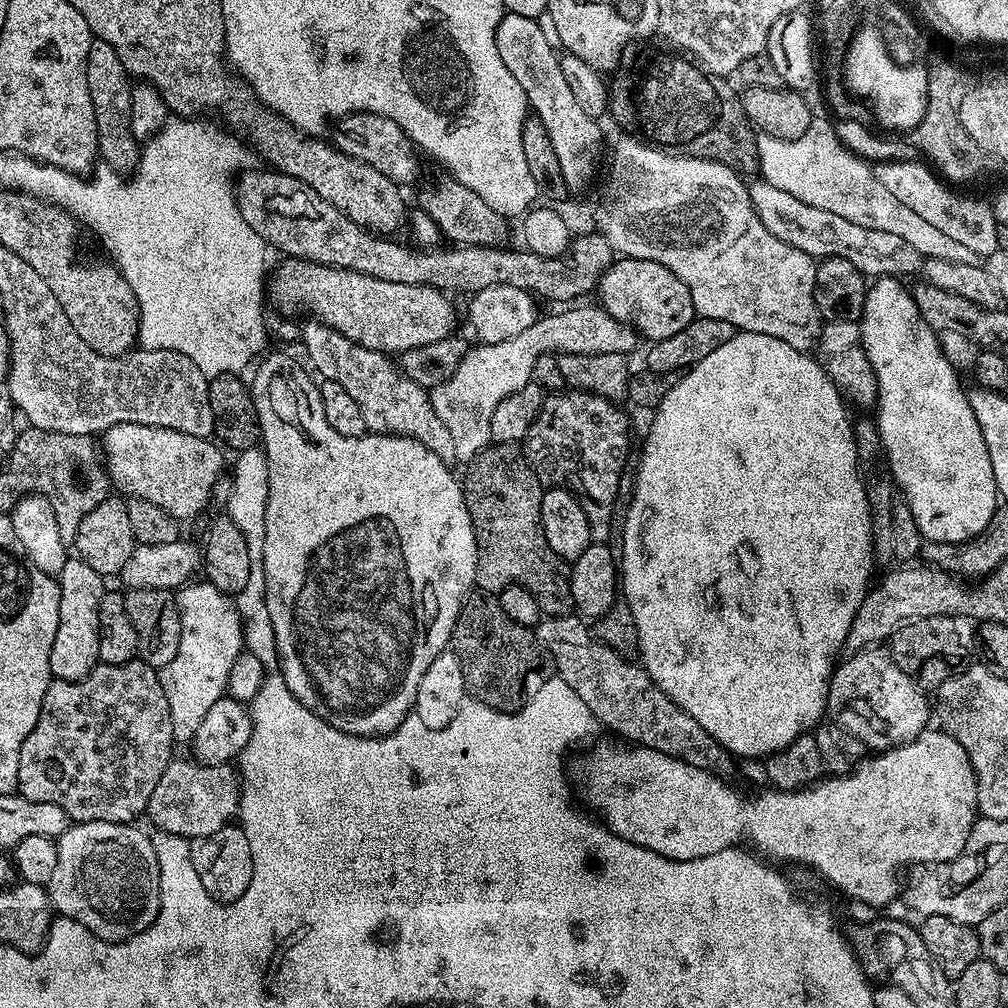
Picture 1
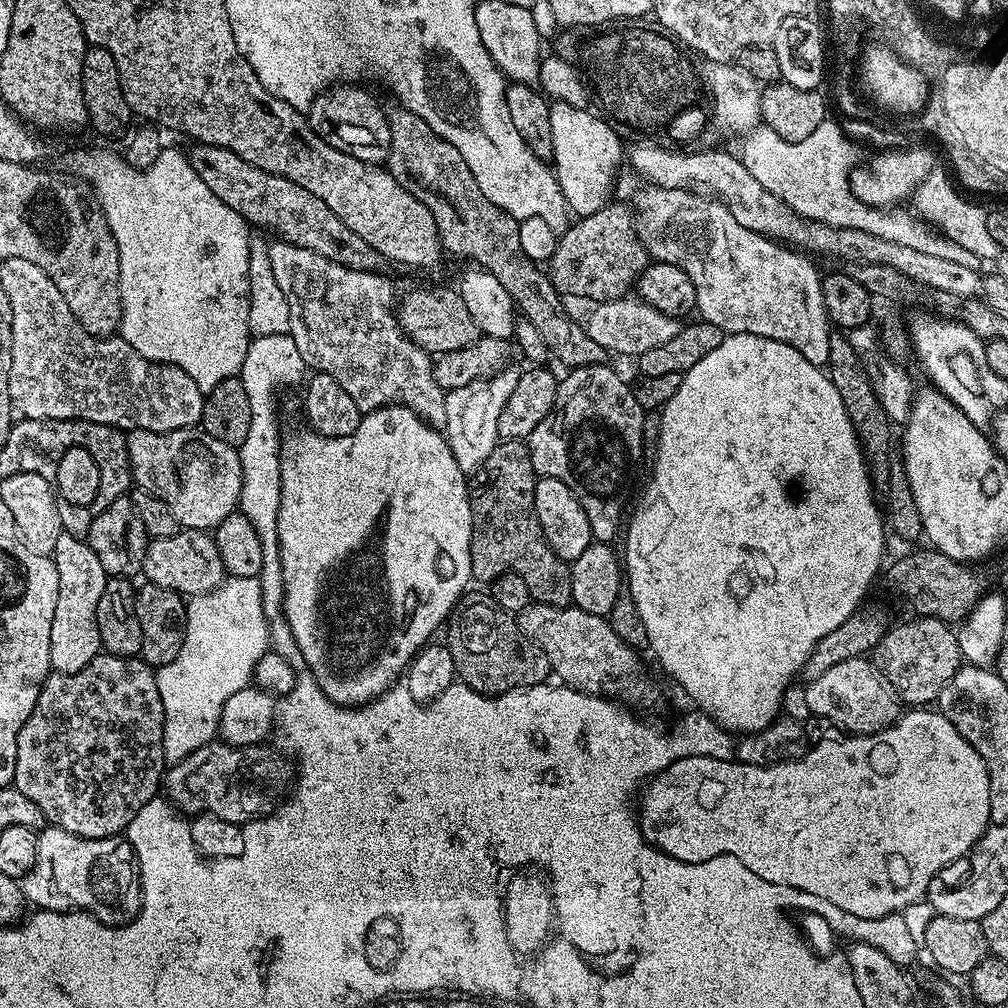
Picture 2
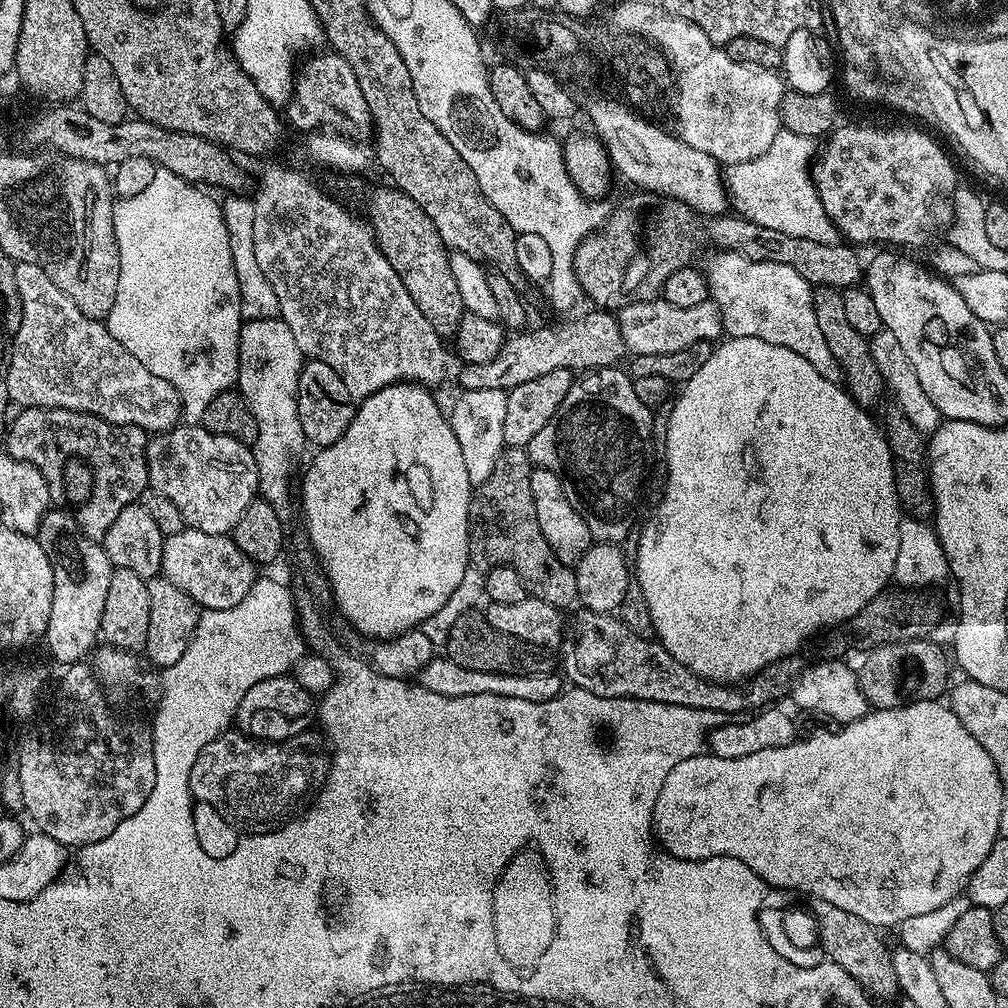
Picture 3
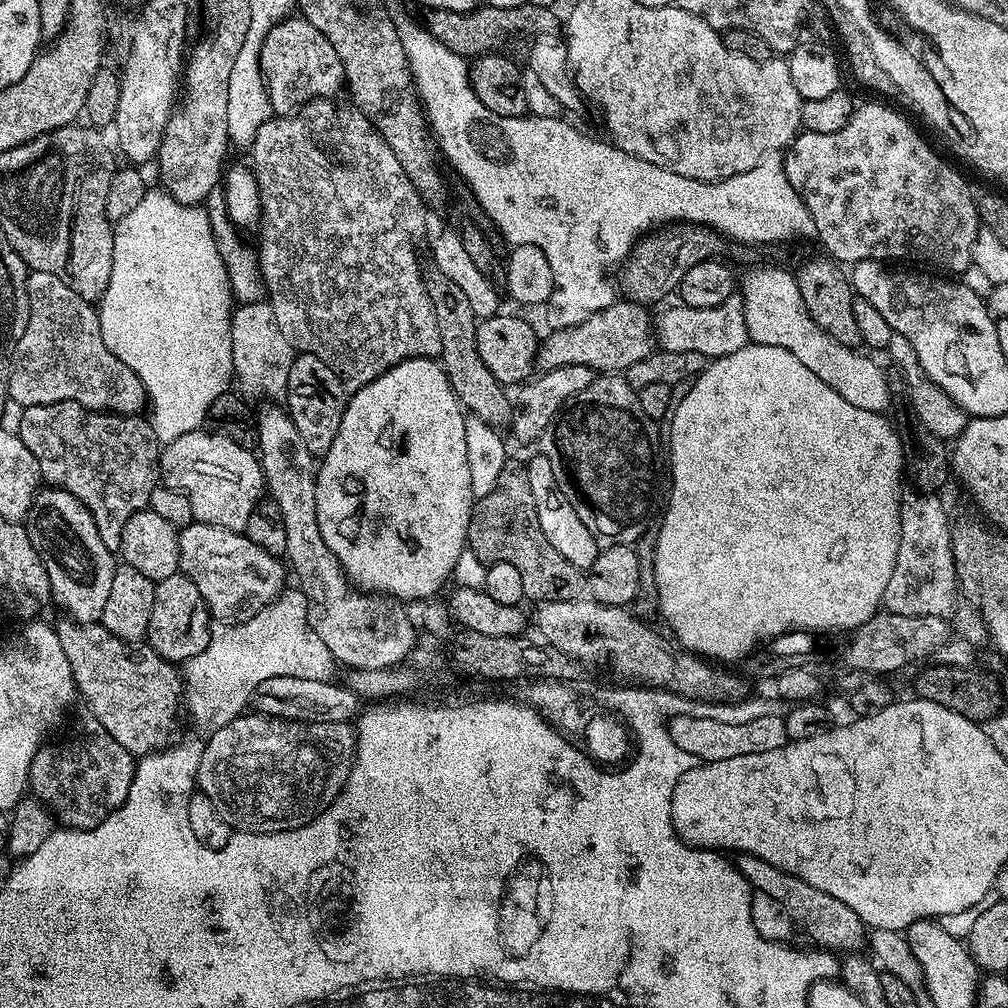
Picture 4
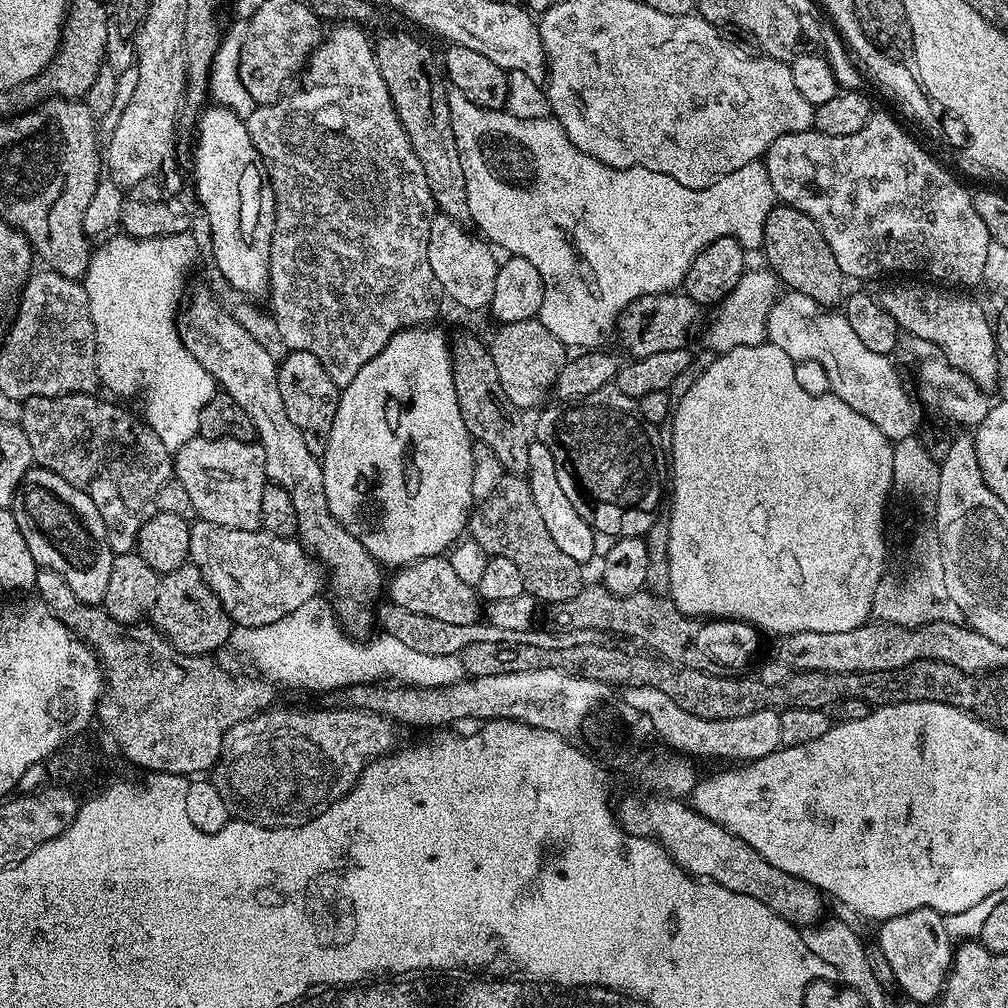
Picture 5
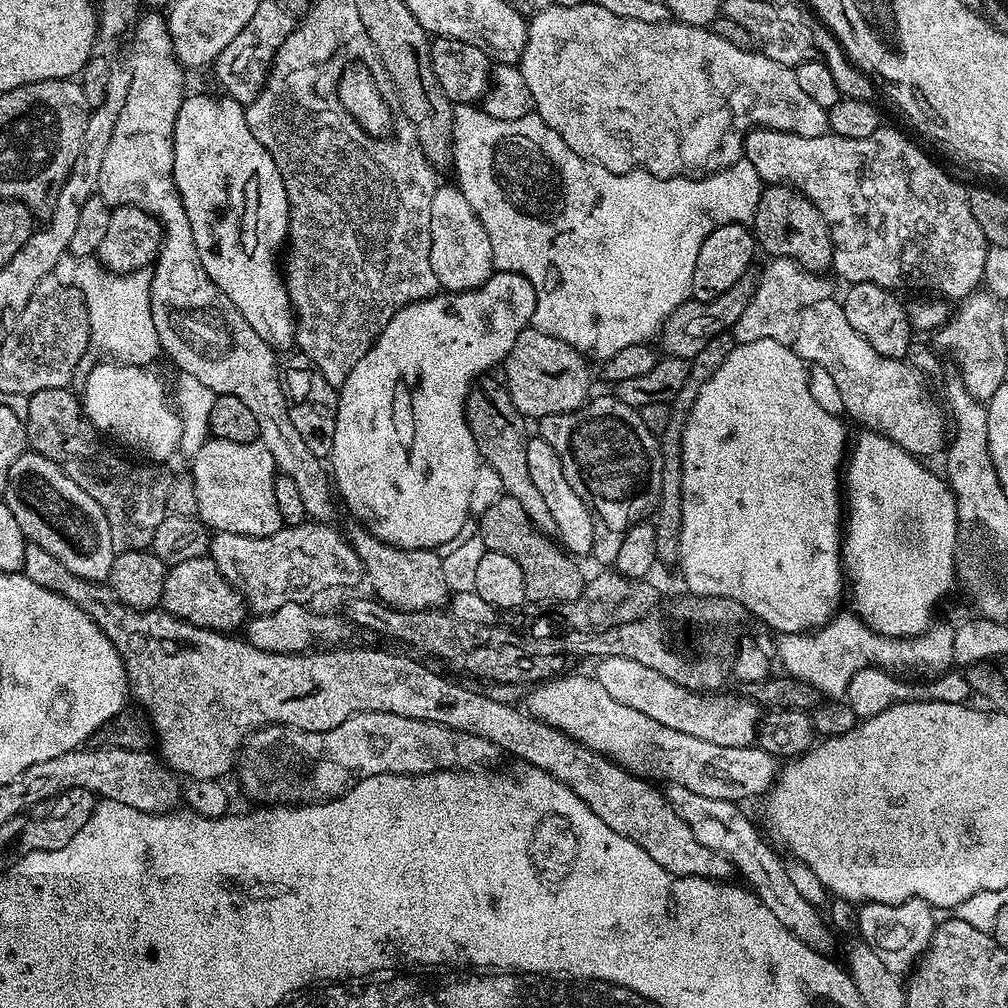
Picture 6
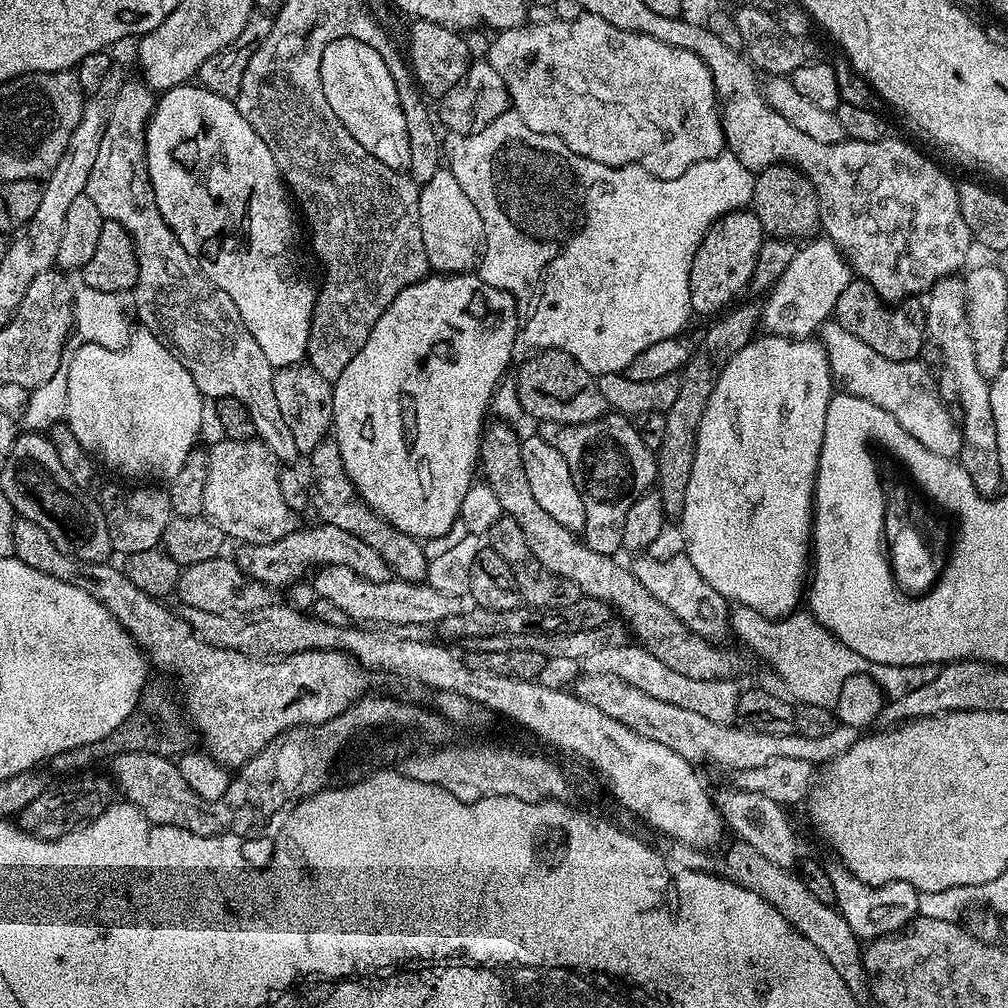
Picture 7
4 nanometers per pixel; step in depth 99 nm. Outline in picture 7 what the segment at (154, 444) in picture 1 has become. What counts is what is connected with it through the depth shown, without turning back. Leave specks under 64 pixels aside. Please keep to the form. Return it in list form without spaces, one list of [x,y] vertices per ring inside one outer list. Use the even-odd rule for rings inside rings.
[[[259,439],[230,440],[211,445],[206,474],[204,516],[220,527],[229,541],[240,544],[273,544],[298,527],[297,513],[282,502],[278,487],[281,465]]]

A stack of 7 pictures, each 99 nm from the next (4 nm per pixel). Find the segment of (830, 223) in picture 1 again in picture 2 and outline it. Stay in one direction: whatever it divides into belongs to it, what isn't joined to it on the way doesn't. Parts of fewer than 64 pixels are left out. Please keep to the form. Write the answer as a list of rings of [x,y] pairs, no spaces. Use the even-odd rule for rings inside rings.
[[[656,142],[643,143],[630,148],[626,160],[627,163],[632,163],[632,168],[638,175],[648,179],[649,185],[658,188],[703,190],[721,200],[730,210],[730,214],[734,214],[734,218],[742,226],[746,226],[746,230],[754,230],[759,236],[766,236],[808,254],[817,252],[820,256],[837,256],[843,262],[890,266],[912,284],[925,284],[932,288],[933,293],[945,292],[962,297],[981,295],[981,273],[970,270],[970,266],[962,266],[958,262],[950,262],[950,258],[938,258],[934,254],[921,254],[918,250],[910,250],[910,246],[886,242],[886,238],[866,234],[864,230],[832,228],[828,224],[802,218],[794,210],[787,208],[774,194],[770,194],[770,190],[766,190],[766,186],[762,186],[762,182],[758,182],[750,174],[750,170],[746,170],[739,155],[731,156],[728,152],[688,152],[692,150],[673,150]]]

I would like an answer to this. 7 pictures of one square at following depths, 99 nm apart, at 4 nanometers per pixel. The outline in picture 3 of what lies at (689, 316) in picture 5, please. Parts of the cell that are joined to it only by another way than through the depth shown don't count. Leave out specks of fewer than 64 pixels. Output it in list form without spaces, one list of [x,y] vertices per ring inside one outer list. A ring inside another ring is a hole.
[[[591,310],[585,316],[577,320],[568,320],[565,324],[556,324],[553,328],[536,328],[517,331],[508,339],[505,339],[502,350],[490,362],[485,364],[464,364],[460,372],[460,388],[463,391],[470,390],[505,390],[514,386],[522,386],[522,382],[530,382],[533,378],[542,378],[542,374],[550,374],[550,370],[562,370],[571,368],[573,373],[580,374],[593,368],[611,368],[621,363],[620,359],[626,356],[622,330],[619,319],[608,310]]]

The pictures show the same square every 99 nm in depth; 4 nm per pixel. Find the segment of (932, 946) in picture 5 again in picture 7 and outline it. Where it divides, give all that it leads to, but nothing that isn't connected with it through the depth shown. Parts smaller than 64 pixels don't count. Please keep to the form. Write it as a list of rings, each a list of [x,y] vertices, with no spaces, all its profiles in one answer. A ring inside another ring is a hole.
[[[843,866],[828,868],[830,882],[834,882],[834,894],[837,912],[846,918],[846,926],[854,930],[857,940],[871,942],[877,936],[886,936],[889,932],[902,930],[908,926],[918,915],[918,898],[920,893],[910,882],[895,880],[889,884],[867,884],[862,882],[853,872]]]

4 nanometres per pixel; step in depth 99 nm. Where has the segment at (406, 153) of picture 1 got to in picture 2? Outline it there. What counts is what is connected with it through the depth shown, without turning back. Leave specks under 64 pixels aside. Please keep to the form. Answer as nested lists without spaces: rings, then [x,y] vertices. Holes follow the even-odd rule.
[[[344,82],[331,90],[321,92],[306,111],[308,124],[314,130],[314,134],[318,134],[318,138],[330,142],[330,146],[334,146],[362,162],[383,165],[387,161],[388,151],[390,150],[388,117],[385,109],[383,107],[380,109],[379,102],[370,93],[363,92],[360,88],[363,87],[353,86],[351,83]]]

